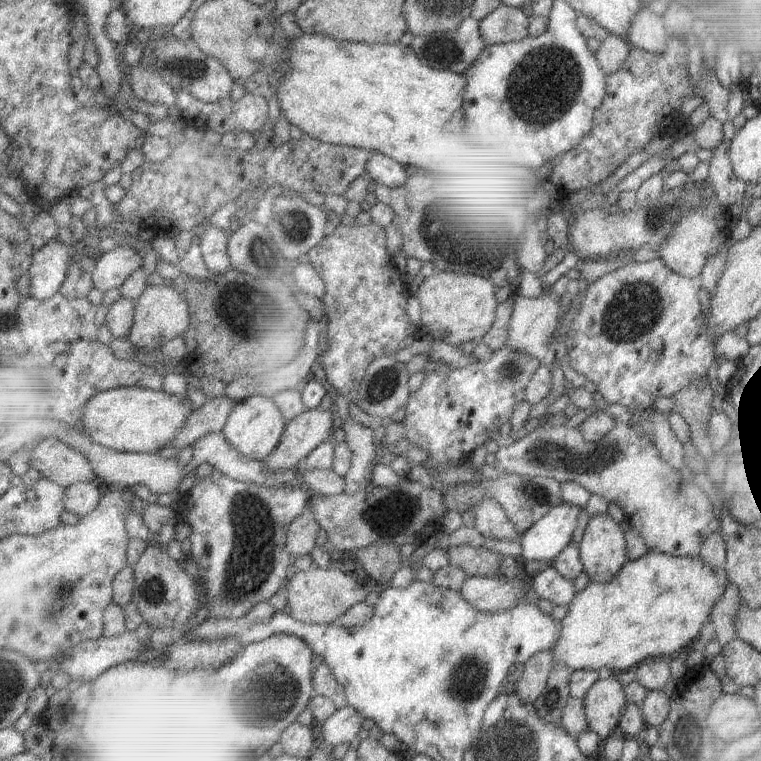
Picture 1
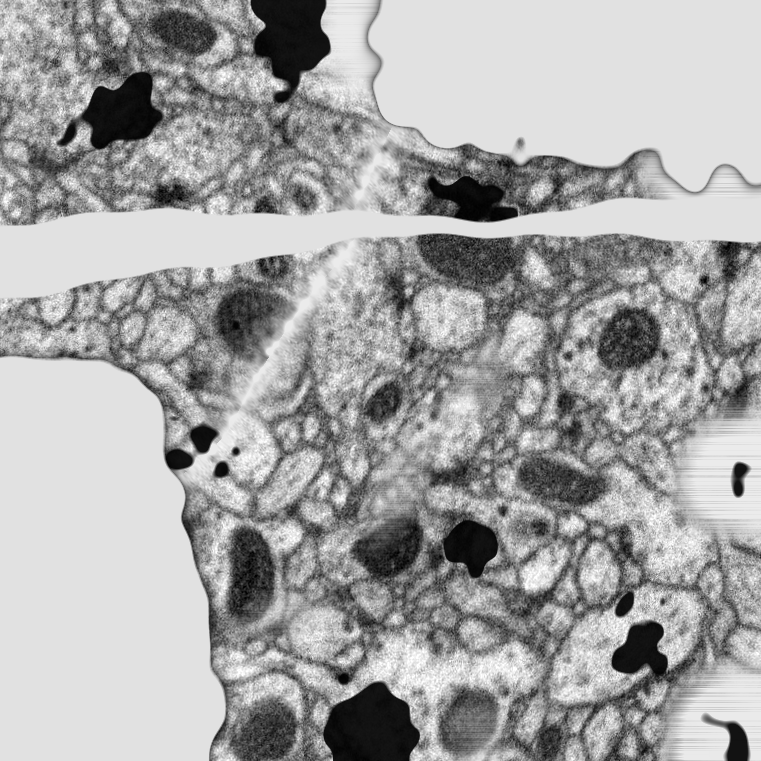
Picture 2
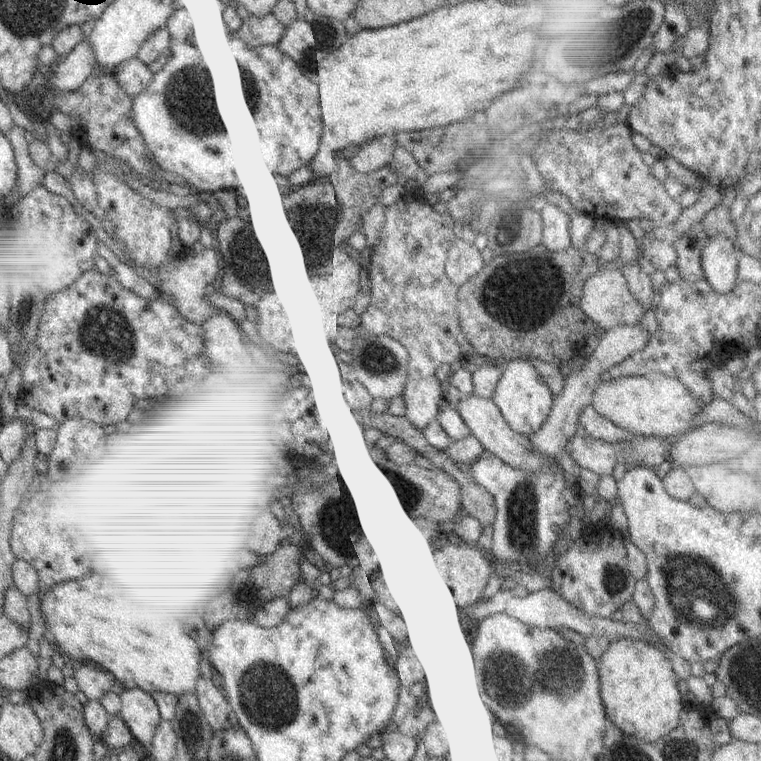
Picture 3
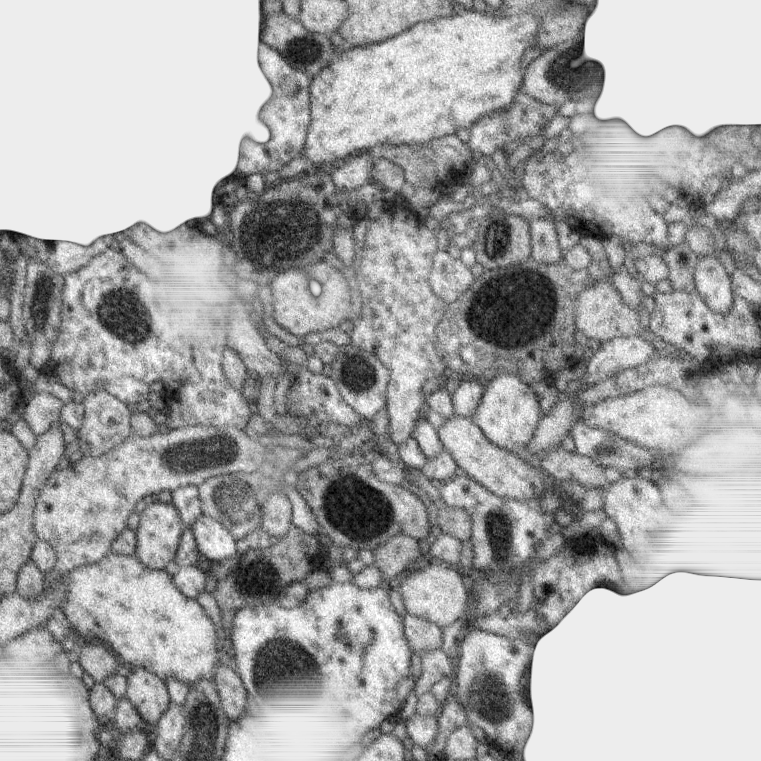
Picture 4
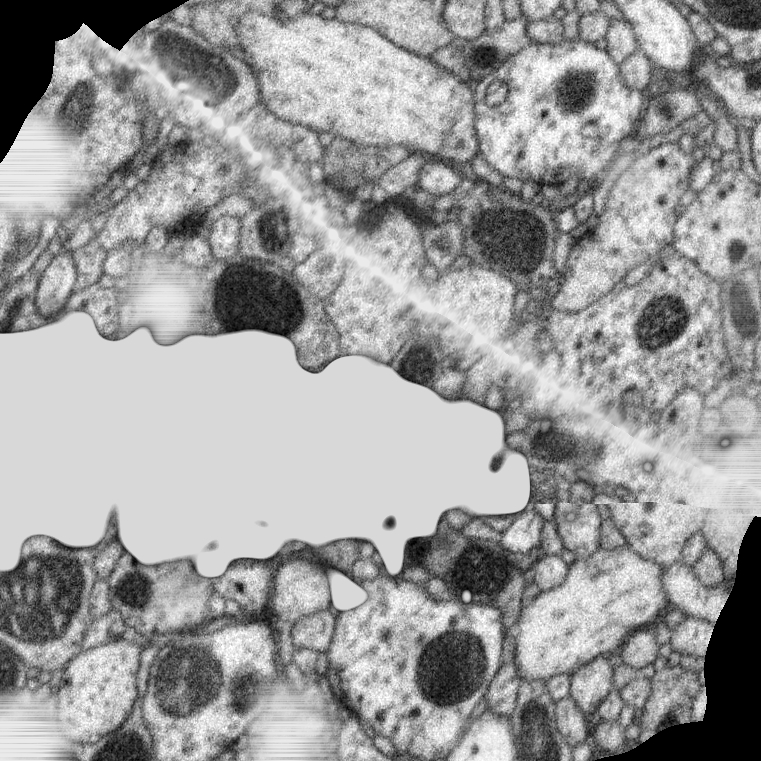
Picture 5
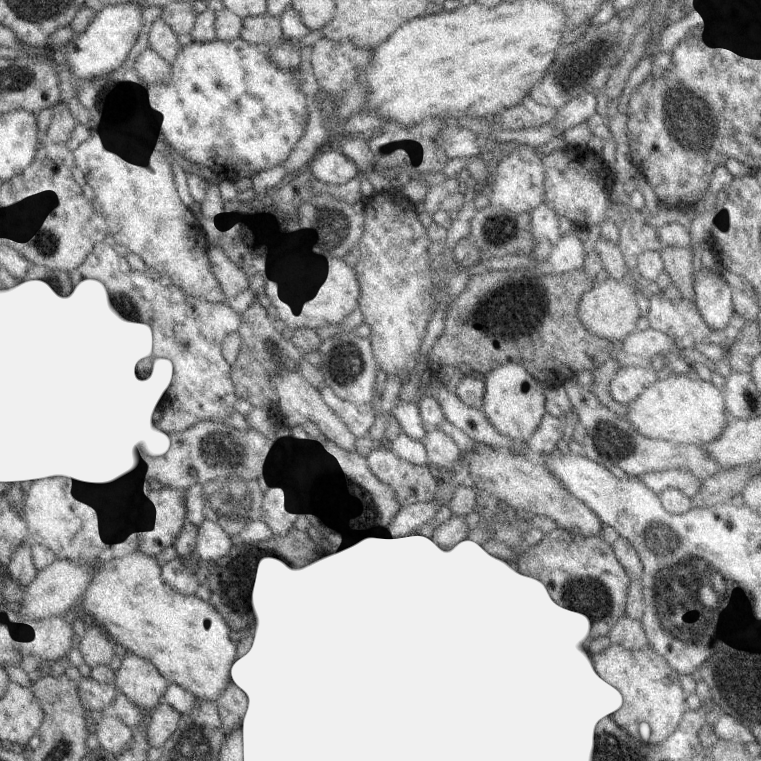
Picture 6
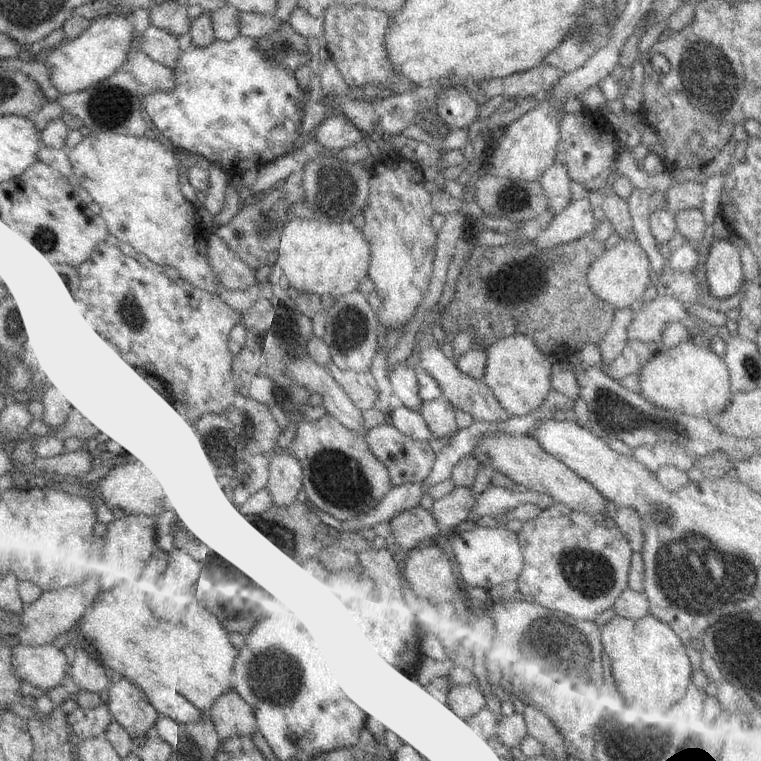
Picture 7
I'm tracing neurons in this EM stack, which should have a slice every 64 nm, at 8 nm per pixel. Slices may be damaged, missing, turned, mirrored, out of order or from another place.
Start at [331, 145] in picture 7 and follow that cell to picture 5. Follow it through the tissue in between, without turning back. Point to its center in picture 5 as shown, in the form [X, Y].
[437, 178]

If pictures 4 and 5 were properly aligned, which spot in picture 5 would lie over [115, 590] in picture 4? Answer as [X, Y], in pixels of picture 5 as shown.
[621, 583]

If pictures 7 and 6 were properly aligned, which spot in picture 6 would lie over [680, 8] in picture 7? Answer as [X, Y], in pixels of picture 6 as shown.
[658, 51]

